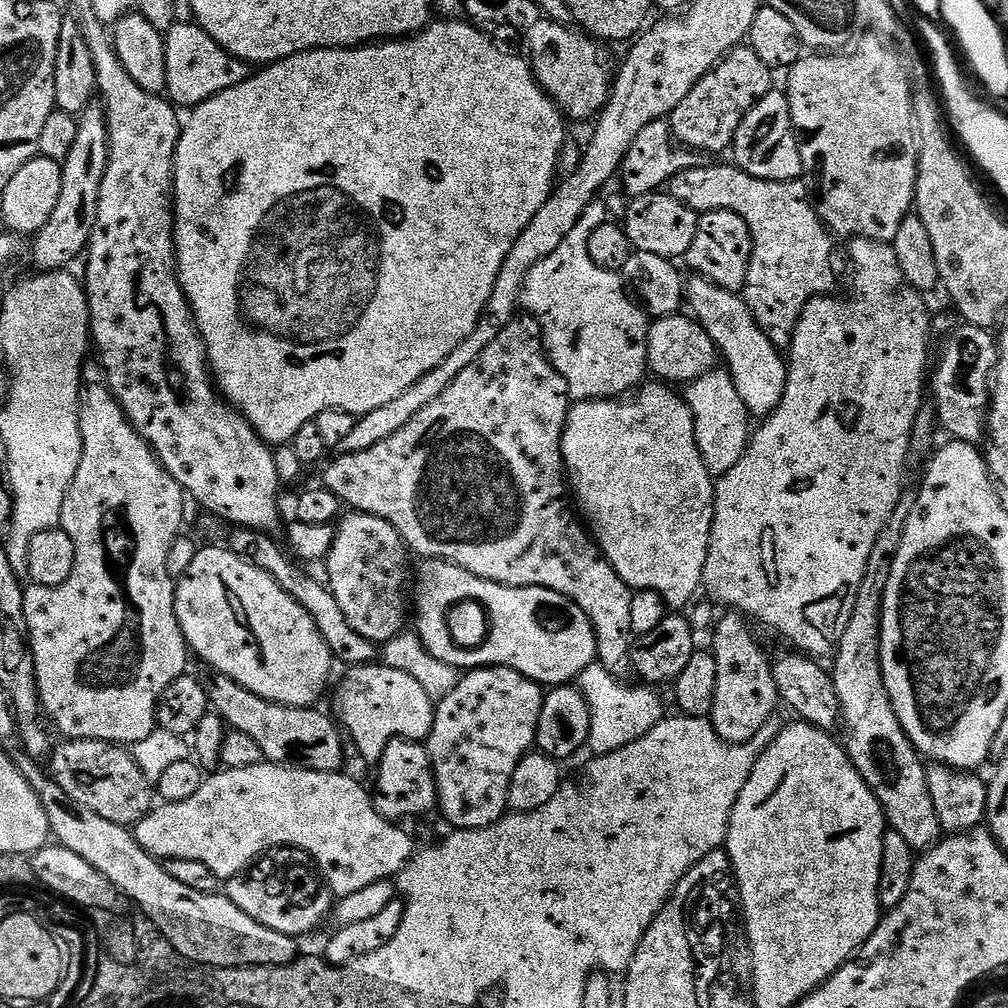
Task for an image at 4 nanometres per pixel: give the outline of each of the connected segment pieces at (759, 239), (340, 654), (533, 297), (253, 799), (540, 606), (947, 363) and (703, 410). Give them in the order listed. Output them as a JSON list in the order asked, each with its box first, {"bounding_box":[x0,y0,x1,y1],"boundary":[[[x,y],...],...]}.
[{"bounding_box":[666,163,836,350],"boundary":[[[709,163],[706,168],[684,168],[674,174],[666,188],[686,206],[698,214],[730,210],[738,214],[750,226],[752,235],[752,257],[750,270],[742,289],[742,297],[749,306],[754,322],[766,334],[774,347],[787,350],[792,345],[794,330],[800,321],[802,310],[816,296],[831,296],[836,288],[836,260],[832,257],[833,233],[825,228],[810,199],[810,188],[803,179],[774,182],[754,178],[742,169],[728,164]]]},{"bounding_box":[226,526,377,666],"boundary":[[[237,526],[233,527],[231,531],[232,537],[226,541],[227,547],[236,555],[243,556],[262,570],[266,570],[266,574],[270,574],[270,578],[274,578],[278,582],[278,586],[282,586],[314,618],[314,626],[318,626],[318,632],[322,634],[326,646],[332,651],[333,657],[339,663],[341,660],[344,666],[355,666],[371,664],[377,659],[377,645],[367,641],[366,638],[362,638],[361,634],[358,634],[350,626],[346,620],[346,615],[342,614],[342,609],[338,606],[338,598],[334,598],[331,588],[308,577],[306,568],[289,555],[285,545],[283,543],[276,544],[277,537],[275,535]]]},{"bounding_box":[522,198,648,401],"boundary":[[[598,198],[590,206],[586,206],[586,214],[570,230],[566,242],[550,254],[550,258],[542,258],[542,262],[534,265],[524,283],[522,308],[529,316],[534,316],[542,326],[544,349],[548,352],[550,362],[562,378],[566,378],[568,395],[573,401],[611,400],[623,397],[641,387],[648,366],[648,326],[647,316],[624,291],[624,278],[619,271],[611,272],[594,264],[590,258],[591,232],[598,226],[609,223],[608,208],[603,199]]]},{"bounding_box":[134,762,414,898],"boundary":[[[261,762],[245,768],[216,770],[205,779],[203,786],[192,797],[186,798],[186,802],[161,803],[159,806],[153,807],[146,818],[142,818],[134,825],[134,835],[137,842],[142,846],[142,850],[146,850],[150,855],[155,856],[157,860],[161,862],[165,860],[203,862],[206,866],[210,866],[210,870],[214,870],[214,874],[222,882],[226,882],[231,876],[237,876],[238,873],[251,868],[255,861],[261,859],[267,853],[264,852],[267,848],[276,848],[279,844],[289,844],[290,847],[301,848],[302,851],[309,852],[313,856],[311,859],[314,861],[323,883],[333,897],[339,898],[346,894],[355,894],[358,890],[366,890],[366,886],[374,886],[374,882],[392,880],[399,876],[403,868],[412,860],[414,847],[412,848],[411,838],[400,829],[403,827],[397,826],[382,814],[378,814],[369,789],[367,792],[358,781],[351,780],[350,777],[344,775],[340,772],[315,772],[305,768],[289,768],[286,764],[274,764],[271,762]]]},{"bounding_box":[414,559,598,686],"boundary":[[[425,559],[421,564],[424,565],[421,568],[419,565],[414,580],[414,628],[428,653],[452,668],[513,668],[541,686],[568,686],[598,660],[594,626],[570,598],[549,588],[511,588],[495,584],[448,560]]]},{"bounding_box":[930,323,1000,445],"boundary":[[[961,323],[943,344],[944,353],[937,364],[935,361],[930,376],[930,396],[936,399],[936,419],[939,427],[949,432],[947,435],[951,439],[979,445],[986,436],[990,381],[1000,360],[997,337],[987,328]]]},{"bounding_box":[686,370,750,477],"boundary":[[[713,370],[702,378],[692,381],[686,388],[686,399],[694,416],[694,430],[698,438],[698,450],[712,471],[713,477],[726,475],[748,449],[750,415],[741,395],[735,389],[732,376],[727,370]]]}]

